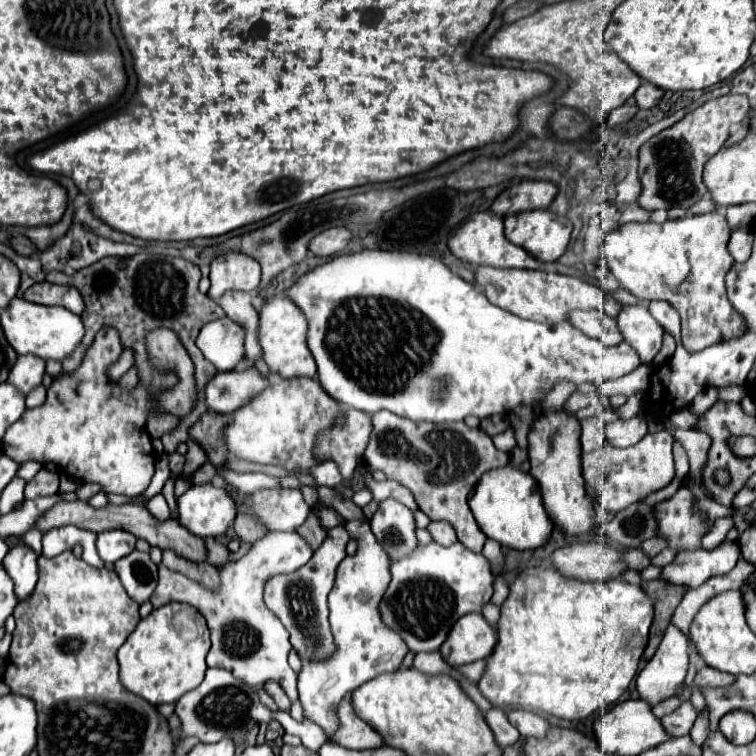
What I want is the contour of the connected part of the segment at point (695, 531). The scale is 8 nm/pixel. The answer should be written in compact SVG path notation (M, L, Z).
M680 487L672 499L656 505L658 535L664 535L674 551L696 549L700 539L708 533L692 499L692 493Z

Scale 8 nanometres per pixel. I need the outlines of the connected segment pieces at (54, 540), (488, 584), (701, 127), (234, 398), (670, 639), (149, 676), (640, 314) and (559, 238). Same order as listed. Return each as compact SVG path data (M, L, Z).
M74 525L52 529L52 531L44 533L44 537L42 537L42 555L44 557L56 557L62 551L74 549L76 545L82 545L84 561L88 565L98 567L98 569L104 565L104 561L98 557L98 551L96 551L96 533L78 529Z
M436 541L420 545L410 557L392 563L392 581L382 597L382 621L396 631L410 651L436 651L444 643L454 619L466 613L480 613L490 601L494 575L482 553L474 553L460 543L442 547Z
M726 95L718 99L710 99L694 111L684 116L676 125L664 129L650 141L646 141L640 149L640 181L642 195L638 203L648 209L672 209L682 207L690 209L696 201L708 193L702 181L702 169L728 139L730 127L741 124L750 111L746 95Z
M256 367L218 373L206 387L206 403L212 411L230 415L256 397L256 393L262 393L268 385L270 379Z
M670 625L656 651L636 679L636 689L642 701L652 707L674 697L688 673L688 639Z
M168 603L154 609L138 623L134 633L118 649L120 681L124 687L152 705L176 703L184 693L196 689L204 679L210 631L202 615L190 605Z
M646 303L628 305L618 315L618 327L624 335L624 341L630 343L636 353L640 355L644 365L650 365L650 361L658 355L662 349L662 337L664 329L660 323L650 315Z
M548 209L504 217L506 239L544 263L556 261L564 255L570 241L570 231L570 221Z

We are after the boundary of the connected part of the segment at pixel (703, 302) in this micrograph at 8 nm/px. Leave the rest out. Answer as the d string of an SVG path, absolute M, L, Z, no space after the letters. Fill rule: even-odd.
M706 213L706 215L694 215L684 217L676 221L666 223L628 223L618 227L614 233L606 237L604 245L604 257L612 271L612 275L618 279L618 283L636 295L640 301L668 301L674 309L678 309L682 317L682 343L688 351L700 351L714 343L728 341L732 337L740 337L744 333L744 319L736 313L736 309L730 305L726 297L726 285L724 277L728 269L734 265L732 255L728 253L728 239L730 239L730 225L724 217L724 213Z

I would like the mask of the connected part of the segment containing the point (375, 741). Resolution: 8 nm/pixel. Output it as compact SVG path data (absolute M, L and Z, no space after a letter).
M350 695L336 705L336 715L338 715L338 731L332 735L332 741L338 745L344 745L346 749L378 749L384 745L382 737L378 731L374 731L366 721L362 721L352 707Z

